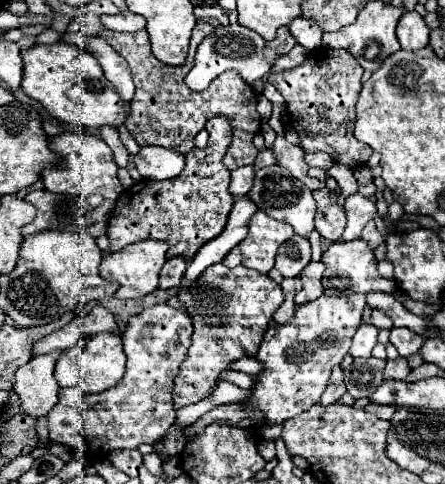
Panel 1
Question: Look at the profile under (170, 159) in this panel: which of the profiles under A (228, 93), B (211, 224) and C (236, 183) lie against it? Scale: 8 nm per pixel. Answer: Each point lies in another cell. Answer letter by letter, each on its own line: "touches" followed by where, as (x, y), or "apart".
A: touches (164, 147)
B: touches (169, 178)
C: apart

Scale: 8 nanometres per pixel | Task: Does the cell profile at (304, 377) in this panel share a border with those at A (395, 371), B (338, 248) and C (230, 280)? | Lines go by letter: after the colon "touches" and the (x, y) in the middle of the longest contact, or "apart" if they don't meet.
A: apart
B: touches (345, 294)
C: touches (262, 338)

